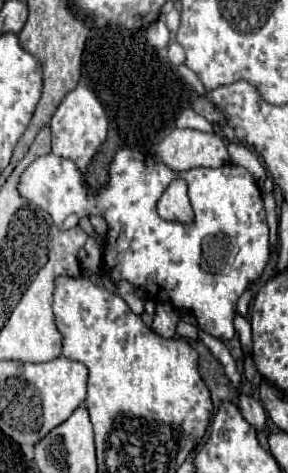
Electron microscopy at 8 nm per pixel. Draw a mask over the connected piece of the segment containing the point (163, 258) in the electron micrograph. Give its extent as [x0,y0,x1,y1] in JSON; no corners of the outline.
[19,148,271,342]

